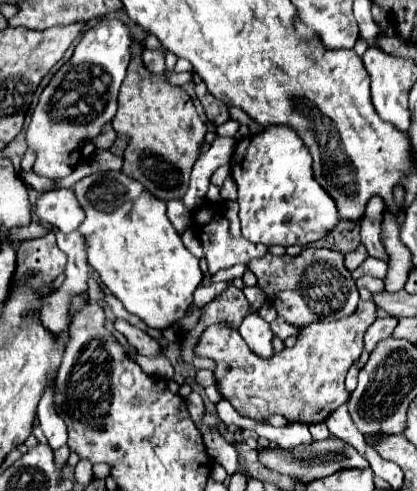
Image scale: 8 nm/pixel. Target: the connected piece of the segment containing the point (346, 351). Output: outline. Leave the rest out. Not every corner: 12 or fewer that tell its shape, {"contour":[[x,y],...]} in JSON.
{"contour":[[376,304],[270,358],[212,324],[194,354],[240,416],[316,424],[348,400]]}

